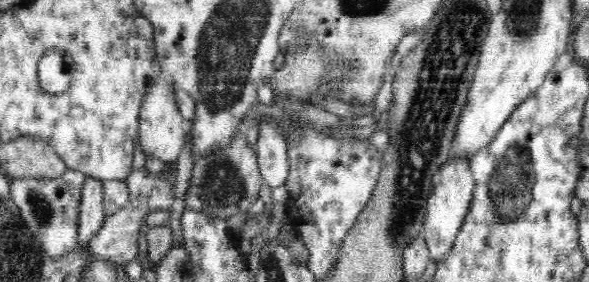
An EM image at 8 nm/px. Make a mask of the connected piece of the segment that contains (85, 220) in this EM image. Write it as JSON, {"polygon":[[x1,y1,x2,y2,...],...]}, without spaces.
{"polygon":[[84,175,79,207,79,241,86,241,106,215,102,210,103,180,95,175]]}

